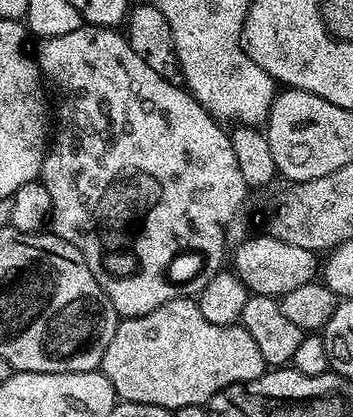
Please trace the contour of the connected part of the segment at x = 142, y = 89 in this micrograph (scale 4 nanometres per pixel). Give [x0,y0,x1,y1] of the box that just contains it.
[37,25,249,319]

